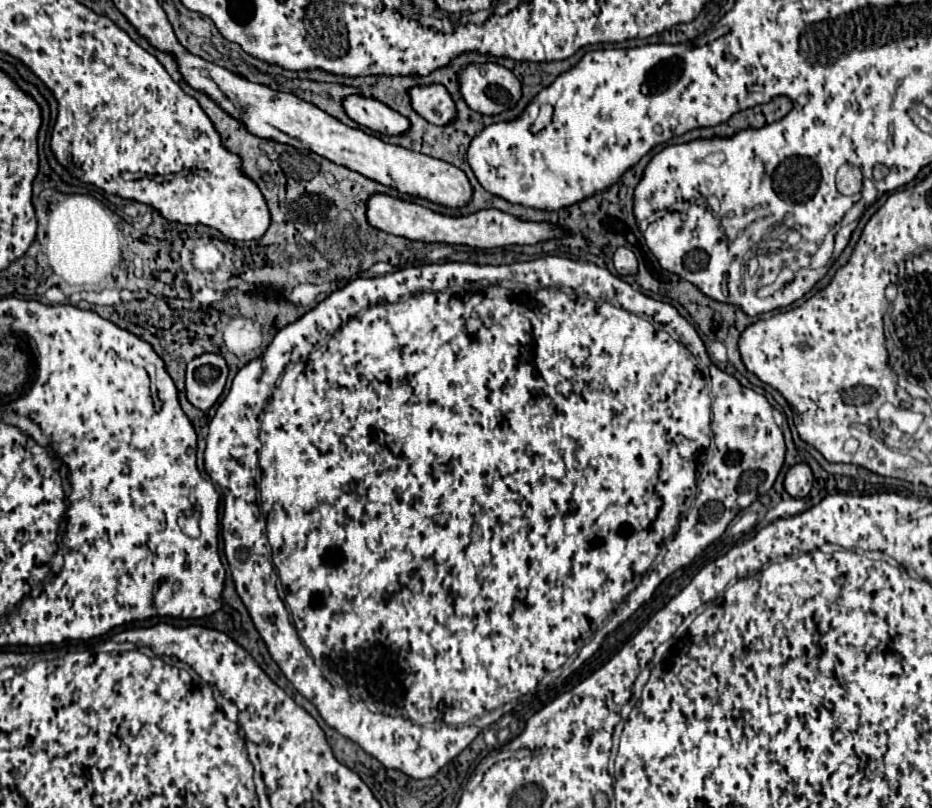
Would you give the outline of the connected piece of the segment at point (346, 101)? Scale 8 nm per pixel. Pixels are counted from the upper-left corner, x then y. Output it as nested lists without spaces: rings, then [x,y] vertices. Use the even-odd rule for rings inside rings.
[[[348,95],[342,99],[342,107],[354,123],[368,127],[376,133],[400,135],[400,133],[406,133],[410,127],[406,117],[402,117],[394,109],[386,107],[378,99],[368,99],[362,95]]]

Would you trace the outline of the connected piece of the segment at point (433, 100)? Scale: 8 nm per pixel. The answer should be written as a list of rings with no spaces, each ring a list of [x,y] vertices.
[[[414,85],[410,87],[410,105],[432,125],[448,125],[456,115],[452,97],[444,85]]]

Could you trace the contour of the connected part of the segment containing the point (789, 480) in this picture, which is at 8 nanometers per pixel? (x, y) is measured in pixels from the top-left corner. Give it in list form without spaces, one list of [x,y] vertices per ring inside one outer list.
[[[796,463],[788,469],[784,479],[784,489],[792,497],[806,497],[812,489],[812,471],[806,463]]]

